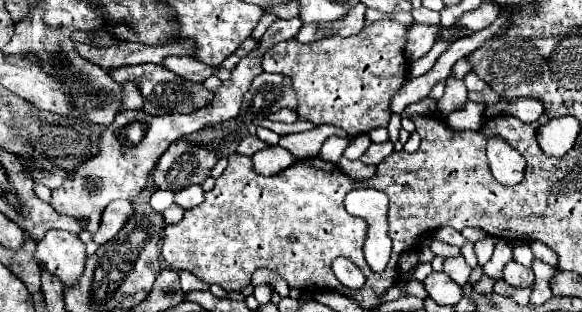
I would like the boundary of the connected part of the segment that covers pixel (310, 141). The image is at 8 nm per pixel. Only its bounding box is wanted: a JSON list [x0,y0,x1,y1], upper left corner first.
[279,125,341,159]

